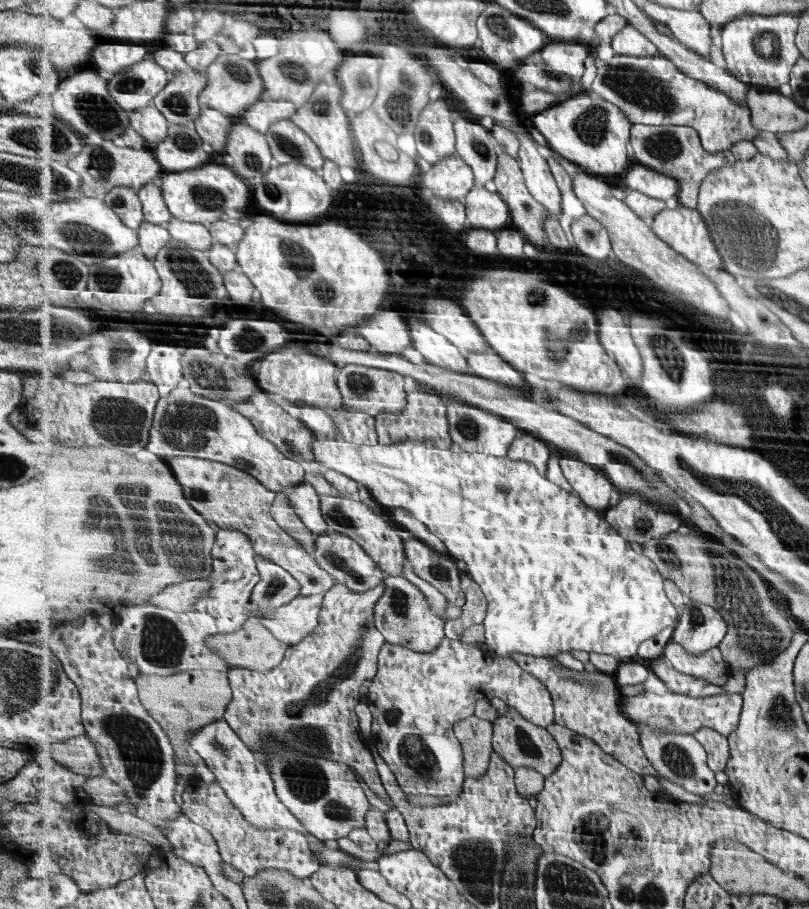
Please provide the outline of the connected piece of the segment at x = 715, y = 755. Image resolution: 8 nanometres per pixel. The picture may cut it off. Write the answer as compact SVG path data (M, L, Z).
M703 726L701 730L697 730L692 735L706 749L708 753L708 765L711 767L711 770L724 772L728 767L731 756L728 737L707 726Z

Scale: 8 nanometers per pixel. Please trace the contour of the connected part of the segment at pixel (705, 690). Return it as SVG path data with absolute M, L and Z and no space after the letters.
M663 654L657 659L644 660L652 672L669 687L671 692L679 692L687 696L705 698L725 694L723 683L711 683L709 679L697 678L684 672L679 672Z

